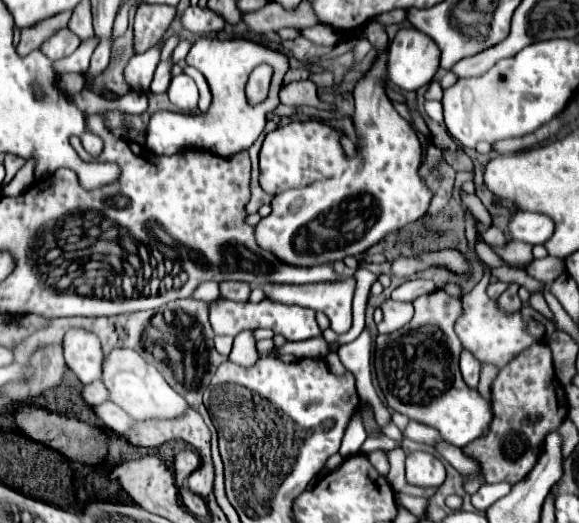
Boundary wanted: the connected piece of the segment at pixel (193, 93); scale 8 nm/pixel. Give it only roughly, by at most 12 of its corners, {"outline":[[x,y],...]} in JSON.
{"outline":[[188,75],[172,79],[168,95],[182,112],[192,112],[198,88]]}

